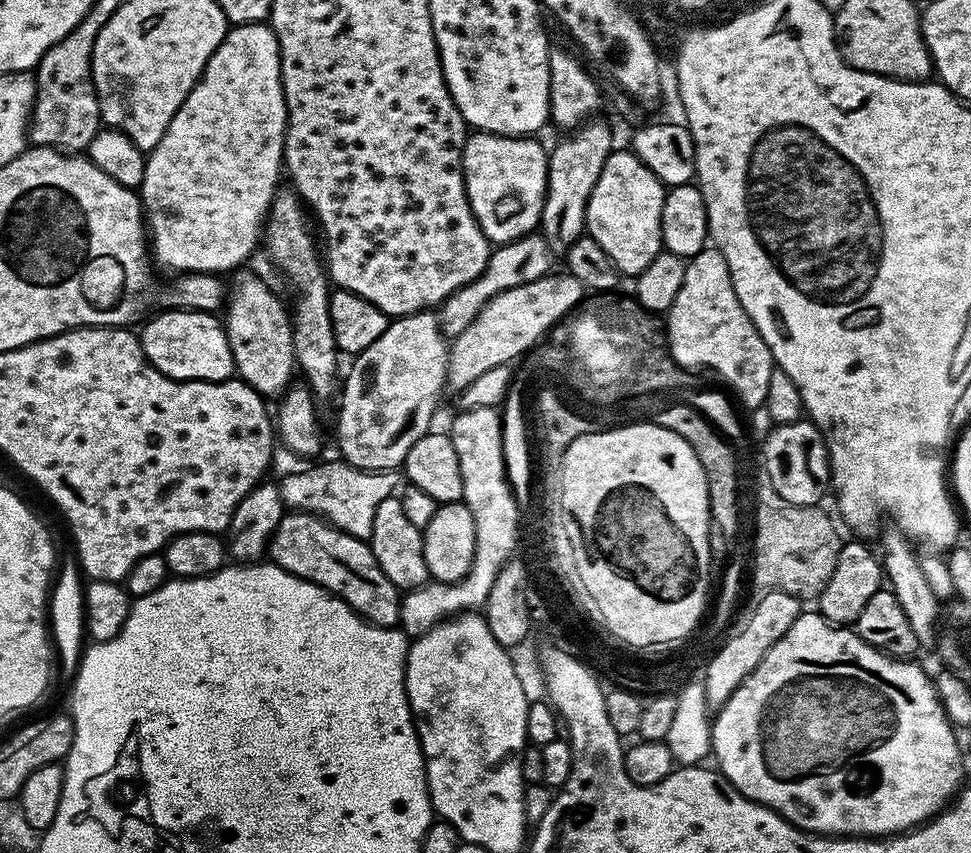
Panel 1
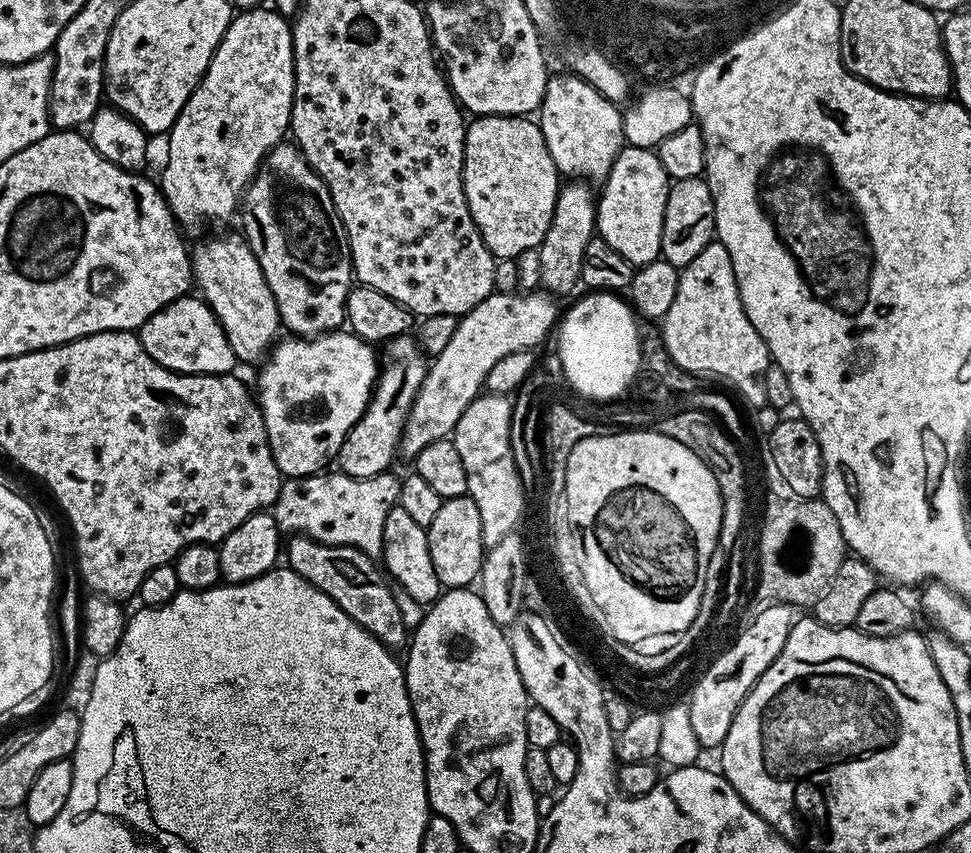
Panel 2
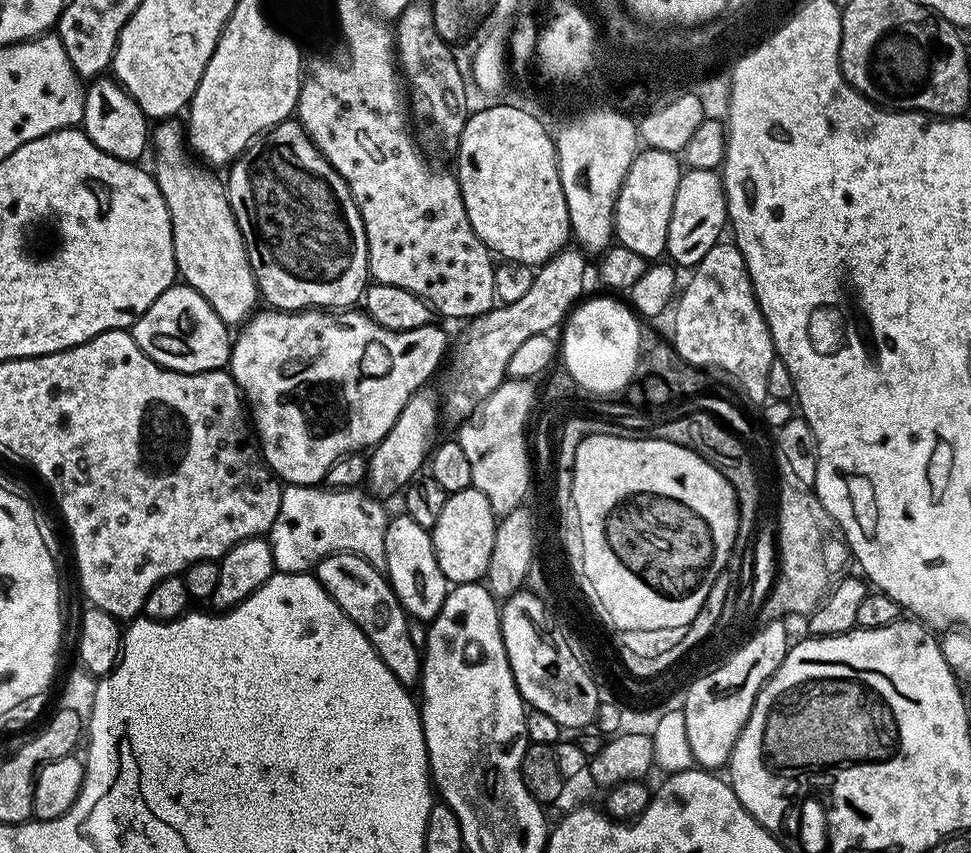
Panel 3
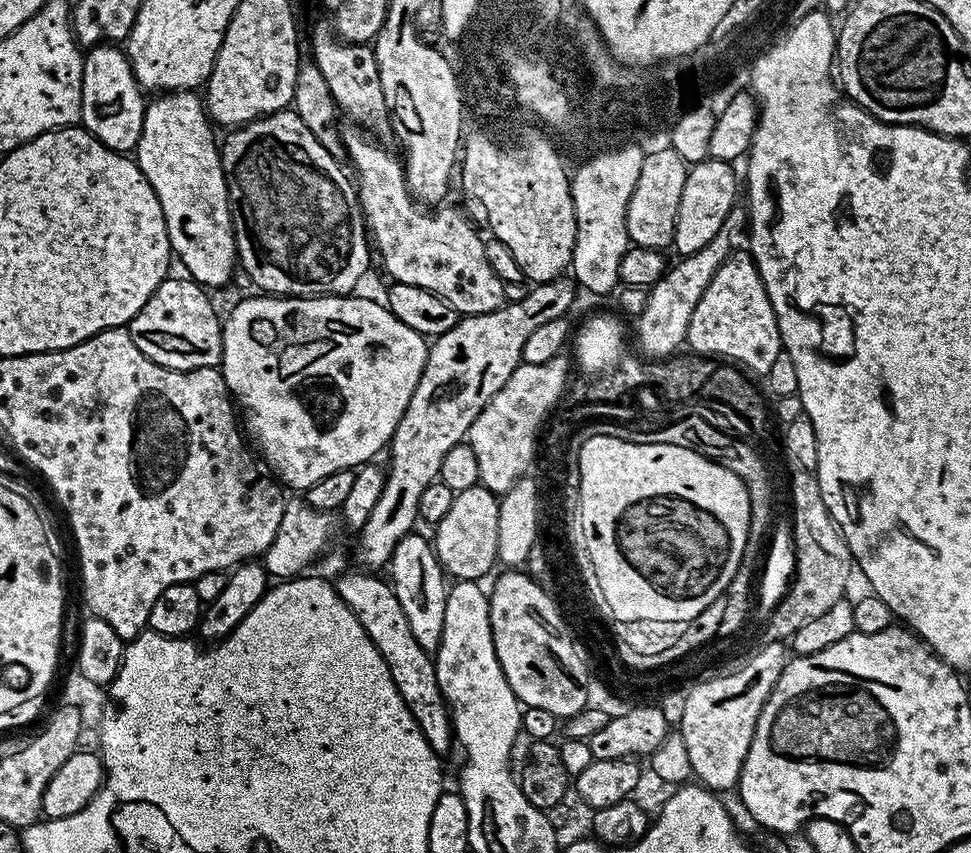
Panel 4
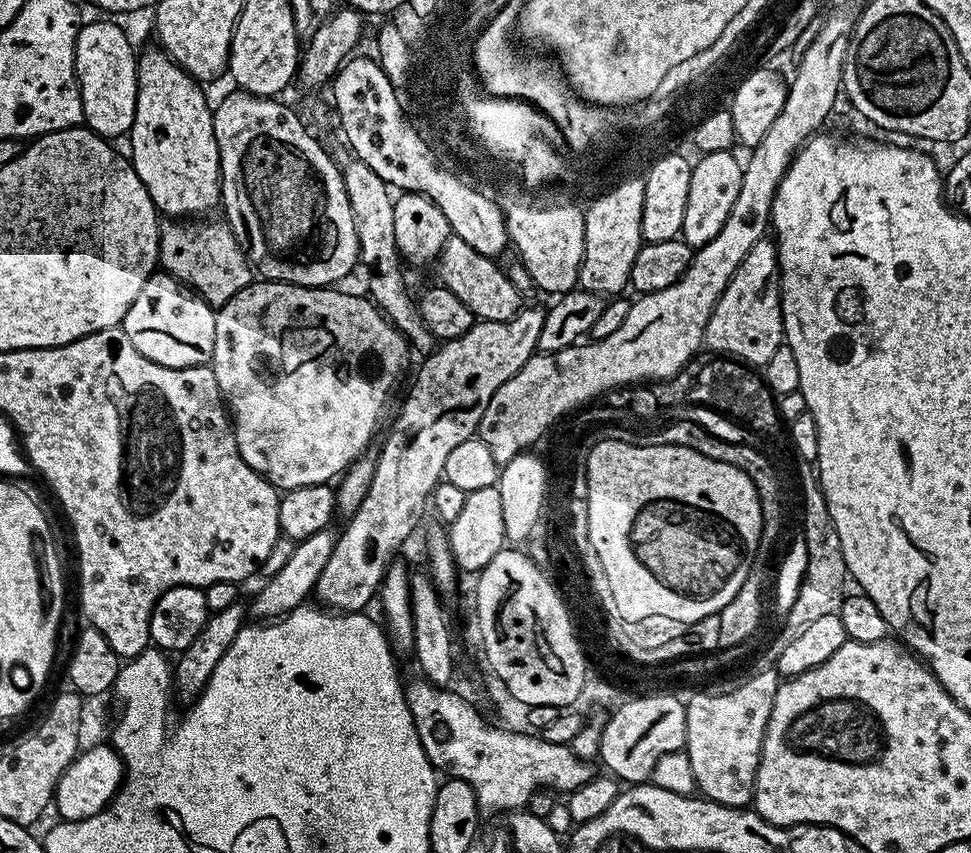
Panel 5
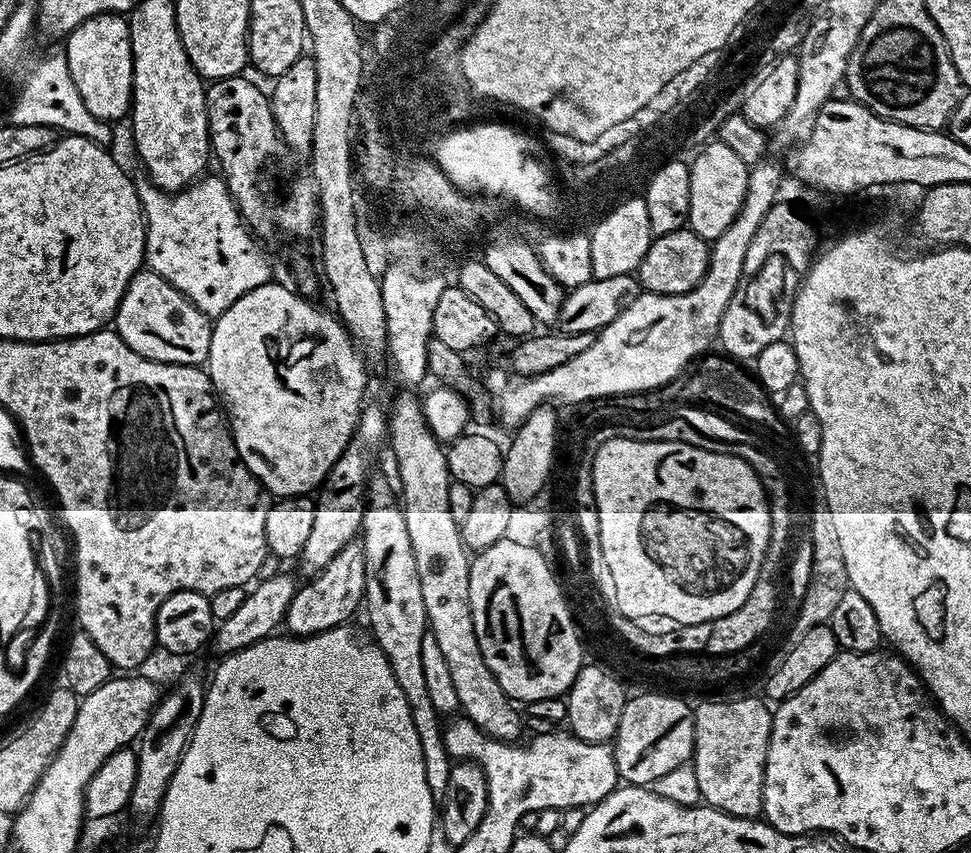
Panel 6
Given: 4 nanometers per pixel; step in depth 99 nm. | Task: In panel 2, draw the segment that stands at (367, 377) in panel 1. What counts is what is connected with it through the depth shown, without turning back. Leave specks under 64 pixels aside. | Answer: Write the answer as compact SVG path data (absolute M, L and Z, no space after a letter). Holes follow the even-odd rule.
M405 334L387 341L385 348L388 349L382 352L382 356L383 359L385 356L388 361L385 364L383 361L382 367L379 369L376 386L372 390L372 399L368 402L368 408L362 414L362 418L358 418L358 422L352 427L350 434L346 434L338 454L334 458L335 467L346 475L353 476L356 479L374 478L375 475L387 473L392 468L392 459L397 459L400 436L404 433L404 423L410 414L410 406L422 386L425 374L428 373L428 364L426 360L423 360L425 357L422 355L421 345L413 337L412 341L410 337L411 335Z

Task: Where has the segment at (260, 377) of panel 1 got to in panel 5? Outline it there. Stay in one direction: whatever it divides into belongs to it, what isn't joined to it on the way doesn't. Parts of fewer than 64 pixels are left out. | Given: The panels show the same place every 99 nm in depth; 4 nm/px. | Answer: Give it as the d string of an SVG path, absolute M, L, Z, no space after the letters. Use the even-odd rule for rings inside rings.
M159 47L139 53L130 159L157 213L168 218L200 218L220 204L220 155L214 138L213 105L200 88L194 77Z

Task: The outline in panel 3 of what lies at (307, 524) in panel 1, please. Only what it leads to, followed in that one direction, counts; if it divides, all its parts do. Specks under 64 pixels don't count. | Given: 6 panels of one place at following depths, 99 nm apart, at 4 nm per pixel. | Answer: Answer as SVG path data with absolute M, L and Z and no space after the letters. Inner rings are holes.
M353 552L334 553L322 558L315 564L314 575L326 594L330 594L333 602L348 615L350 622L354 622L354 626L366 634L378 658L386 662L386 670L390 670L390 674L394 674L394 678L398 678L405 688L415 689L420 683L422 652L410 638L410 617L400 605L387 575Z

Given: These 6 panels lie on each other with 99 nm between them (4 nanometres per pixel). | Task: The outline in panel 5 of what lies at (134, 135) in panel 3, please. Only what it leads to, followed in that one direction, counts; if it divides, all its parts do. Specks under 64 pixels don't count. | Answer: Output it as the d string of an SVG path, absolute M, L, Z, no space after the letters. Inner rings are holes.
M115 19L92 20L81 27L76 35L76 81L80 84L80 97L84 111L84 124L90 131L105 138L112 136L127 137L132 130L136 113L136 61L137 49L132 49L128 36L115 24Z

